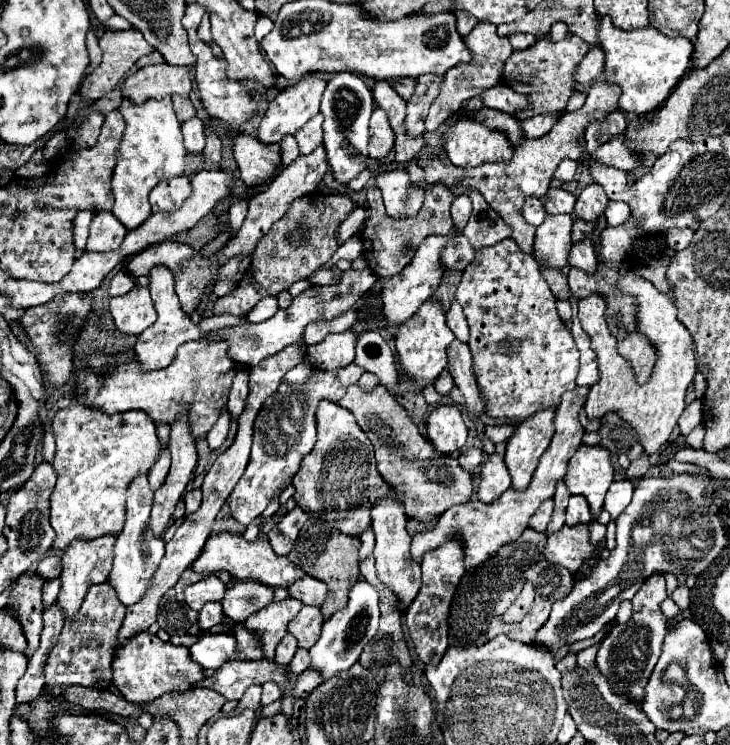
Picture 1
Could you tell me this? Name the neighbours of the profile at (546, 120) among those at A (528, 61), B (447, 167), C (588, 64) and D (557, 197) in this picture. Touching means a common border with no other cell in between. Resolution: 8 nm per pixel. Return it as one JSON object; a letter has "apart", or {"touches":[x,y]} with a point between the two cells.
{"A":{"touches":[539,114]},"B":{"touches":[544,133]},"C":"apart","D":"apart"}

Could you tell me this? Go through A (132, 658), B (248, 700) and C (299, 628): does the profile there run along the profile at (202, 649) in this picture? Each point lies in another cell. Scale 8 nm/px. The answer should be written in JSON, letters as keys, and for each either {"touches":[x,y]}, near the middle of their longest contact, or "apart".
{"A":{"touches":[194,659]},"B":"apart","C":"apart"}

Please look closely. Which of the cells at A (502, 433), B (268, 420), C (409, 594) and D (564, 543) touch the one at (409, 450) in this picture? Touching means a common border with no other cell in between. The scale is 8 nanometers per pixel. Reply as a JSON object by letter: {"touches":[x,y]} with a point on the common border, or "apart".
{"A":"apart","B":{"touches":[346,391]},"C":{"touches":[400,502]},"D":"apart"}

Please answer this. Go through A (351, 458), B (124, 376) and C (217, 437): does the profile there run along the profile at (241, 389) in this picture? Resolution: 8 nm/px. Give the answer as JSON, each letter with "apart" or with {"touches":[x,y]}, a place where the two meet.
{"A":"apart","B":{"touches":[230,384]},"C":{"touches":[229,411]}}

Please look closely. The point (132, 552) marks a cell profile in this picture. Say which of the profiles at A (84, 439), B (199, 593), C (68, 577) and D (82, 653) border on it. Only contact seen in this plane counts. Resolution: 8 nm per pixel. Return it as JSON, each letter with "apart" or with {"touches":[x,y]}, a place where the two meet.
{"A":{"touches":[125,501]},"B":"apart","C":{"touches":[113,557]},"D":{"touches":[116,593]}}

